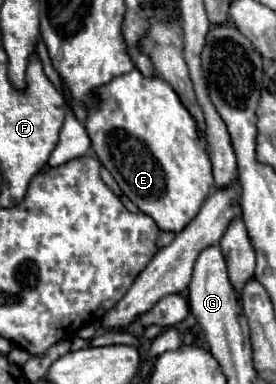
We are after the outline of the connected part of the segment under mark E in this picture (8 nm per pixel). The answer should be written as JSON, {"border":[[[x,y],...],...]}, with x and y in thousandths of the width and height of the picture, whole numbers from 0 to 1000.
{"border":[[[500,180],[478,190],[406,206],[406,216],[355,232],[362,268],[319,284],[312,341],[333,362],[333,388],[348,393],[362,424],[406,451],[442,503],[529,560],[543,560],[580,602],[652,607],[696,565],[725,549],[725,534],[754,518],[761,487],[775,487],[768,424],[754,398],[754,367],[717,336],[710,310],[659,273],[638,237],[580,201],[522,201]]]}

